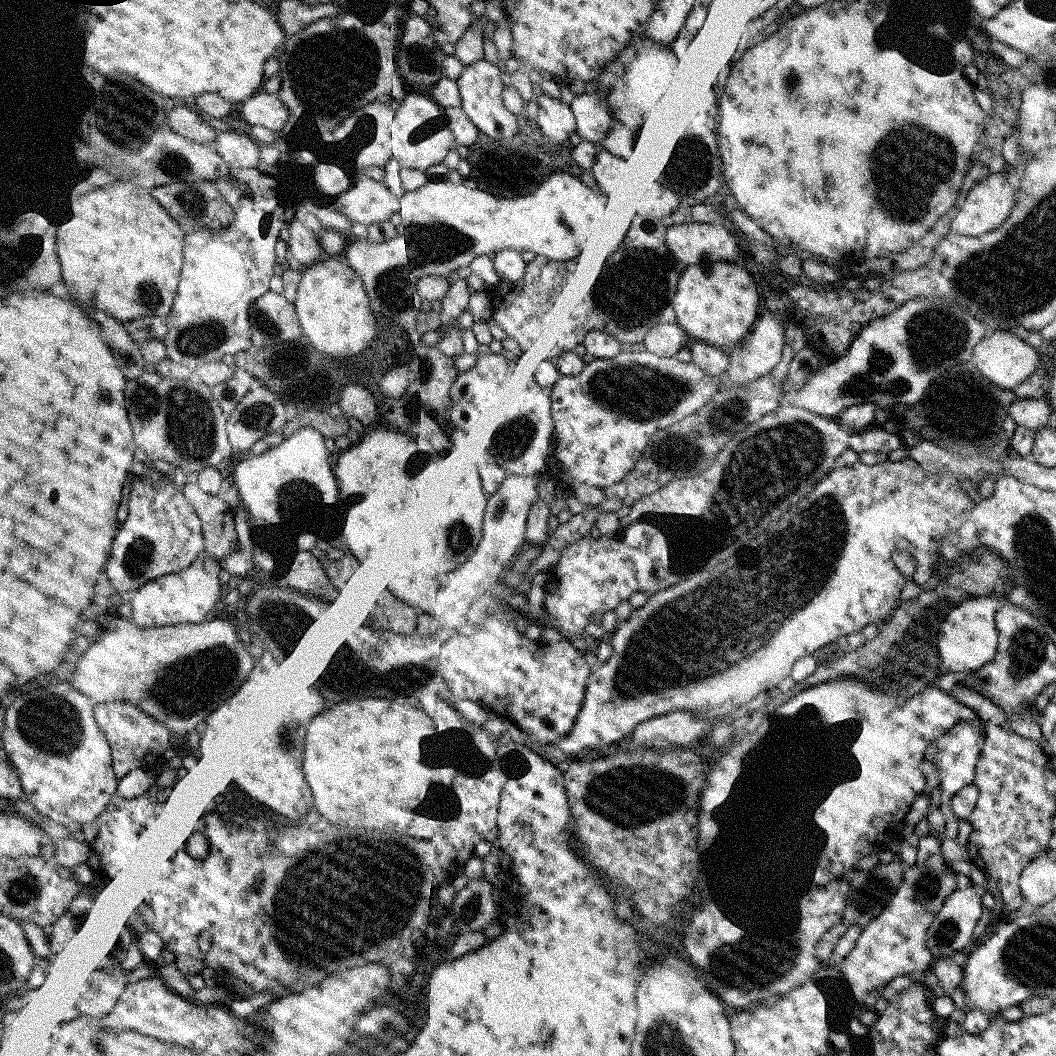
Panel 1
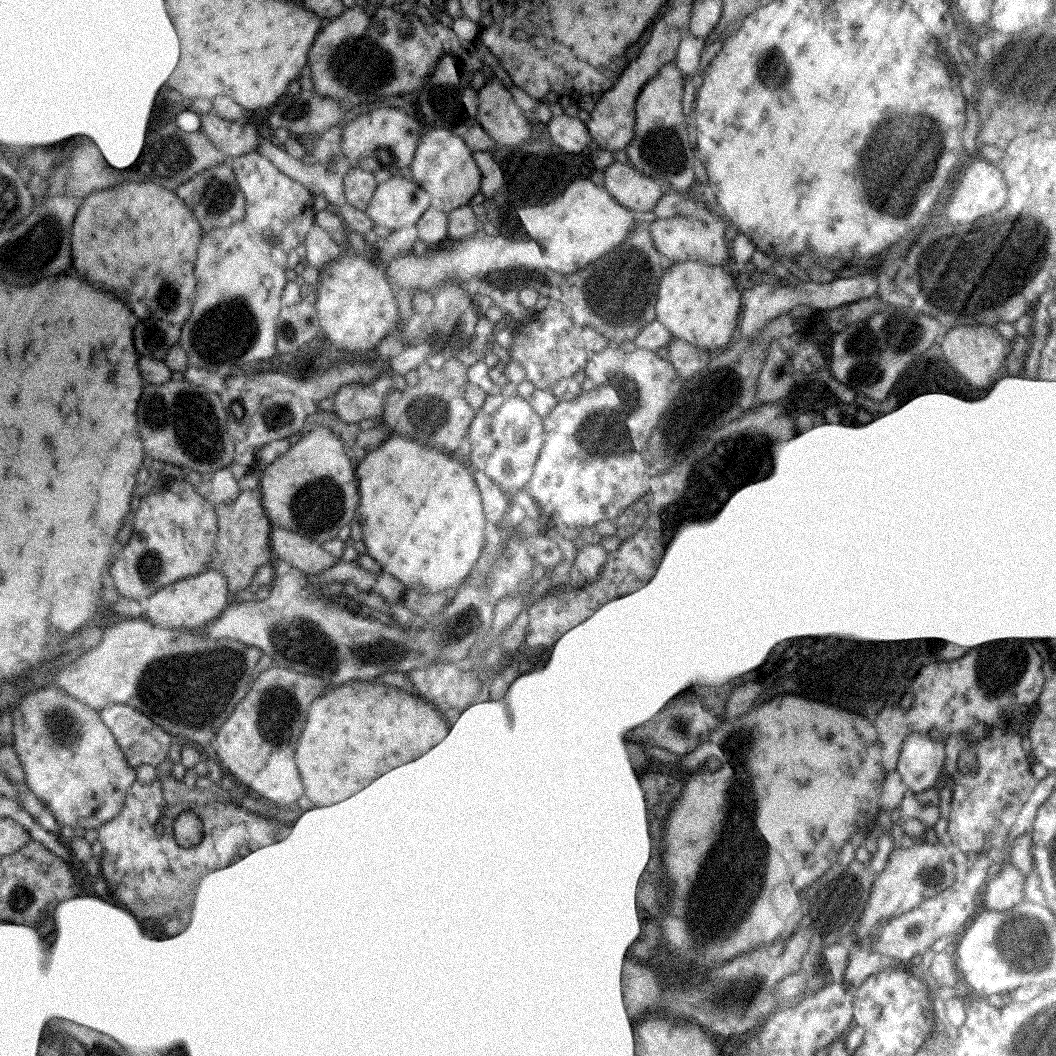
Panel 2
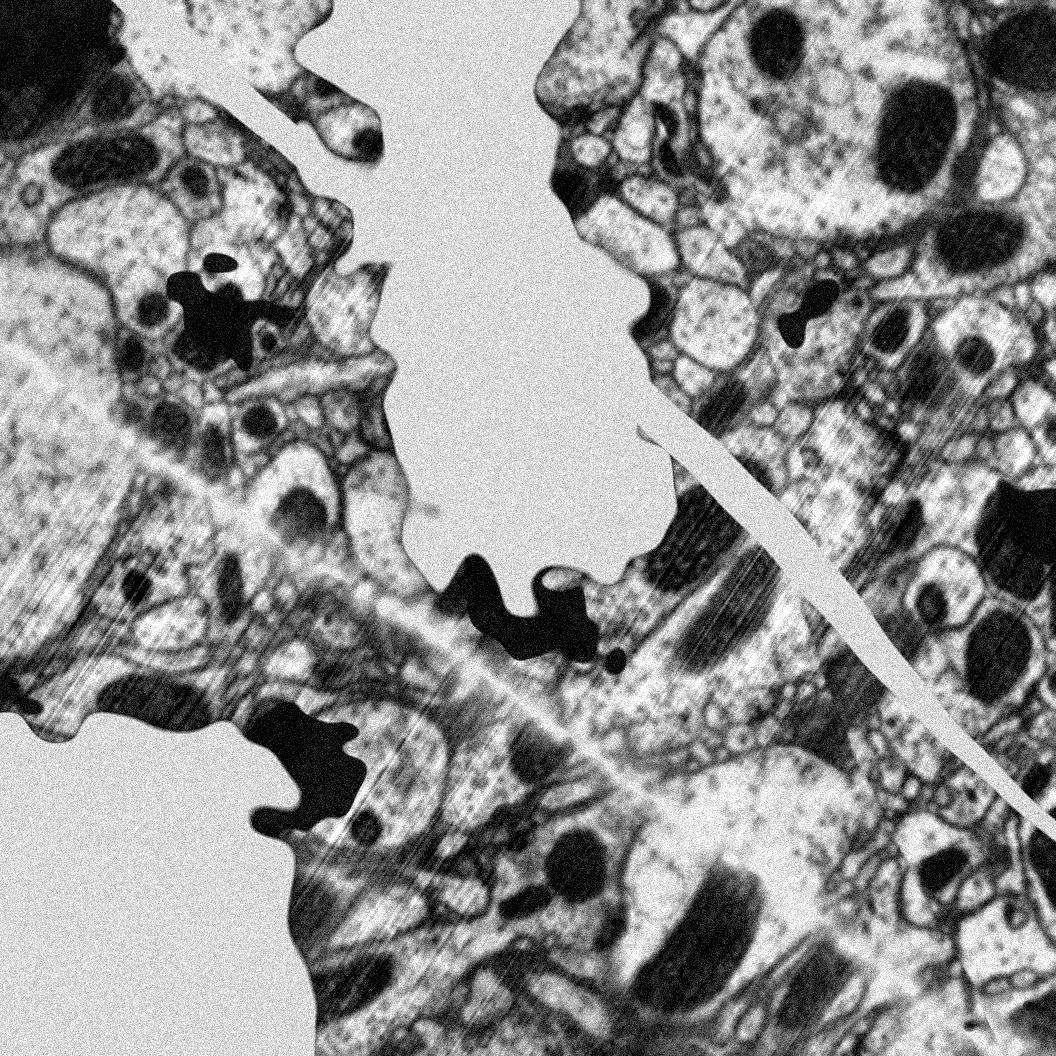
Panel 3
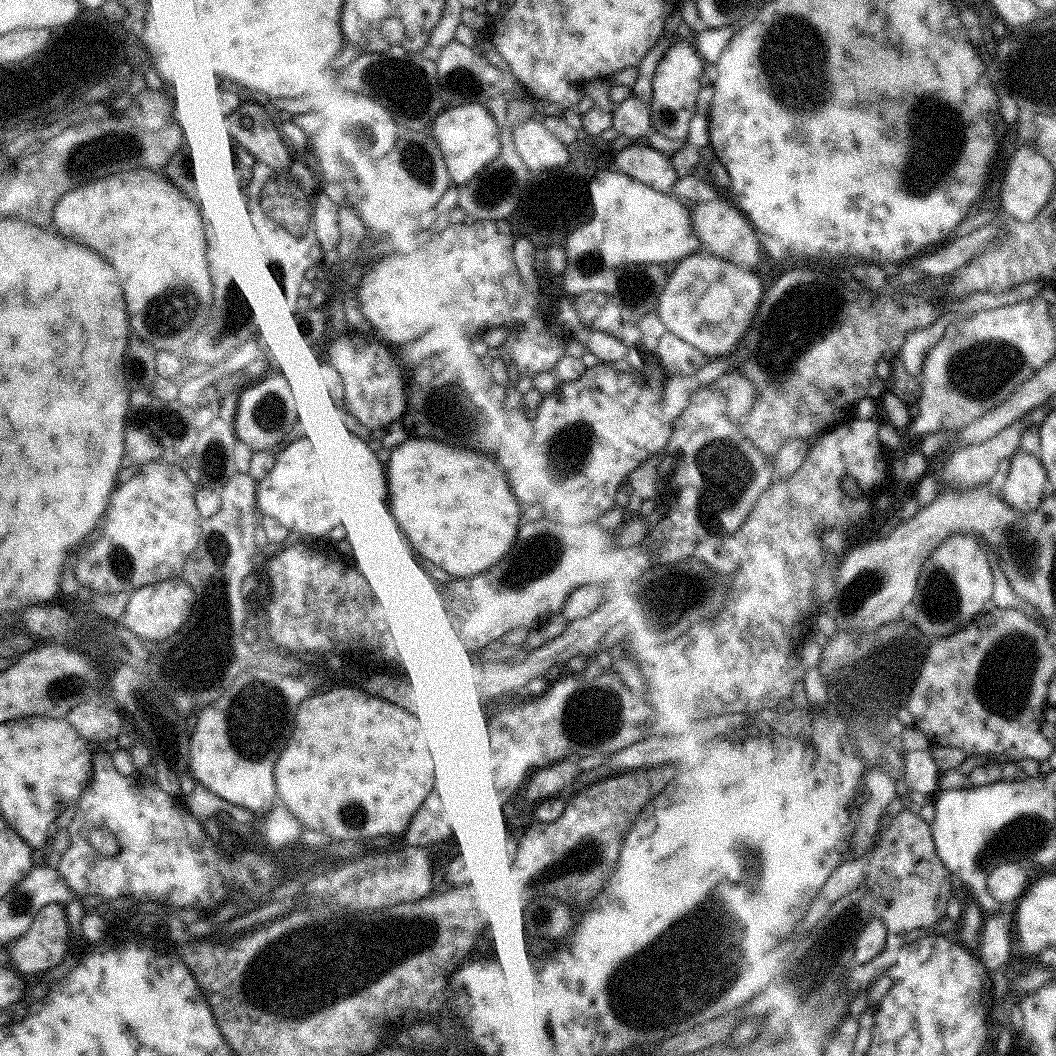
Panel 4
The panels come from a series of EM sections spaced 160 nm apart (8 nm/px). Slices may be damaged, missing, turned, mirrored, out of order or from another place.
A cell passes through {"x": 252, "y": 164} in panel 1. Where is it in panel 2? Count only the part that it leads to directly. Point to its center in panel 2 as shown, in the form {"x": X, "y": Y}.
{"x": 325, "y": 176}

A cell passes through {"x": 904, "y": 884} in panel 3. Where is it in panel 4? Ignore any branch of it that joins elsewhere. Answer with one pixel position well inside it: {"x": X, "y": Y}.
{"x": 976, "y": 830}

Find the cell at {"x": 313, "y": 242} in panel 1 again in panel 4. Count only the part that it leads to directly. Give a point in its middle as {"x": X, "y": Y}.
{"x": 326, "y": 219}

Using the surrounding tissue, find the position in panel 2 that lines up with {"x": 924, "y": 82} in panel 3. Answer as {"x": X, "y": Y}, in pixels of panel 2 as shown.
{"x": 917, "y": 108}

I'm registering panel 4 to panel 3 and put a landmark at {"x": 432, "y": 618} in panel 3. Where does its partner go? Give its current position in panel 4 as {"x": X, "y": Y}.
{"x": 485, "y": 600}

